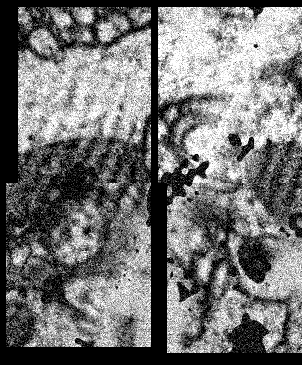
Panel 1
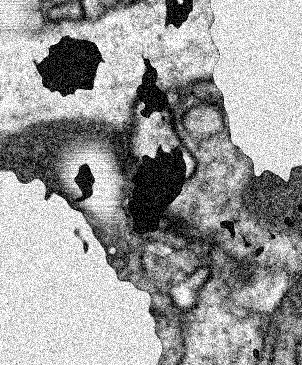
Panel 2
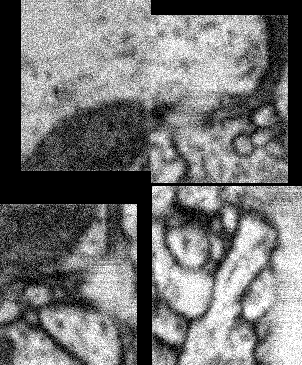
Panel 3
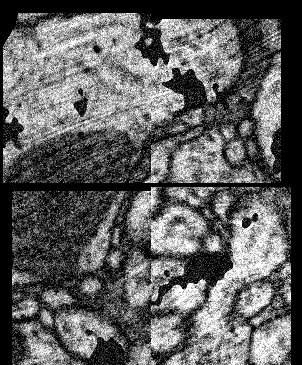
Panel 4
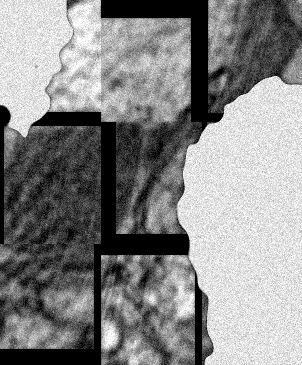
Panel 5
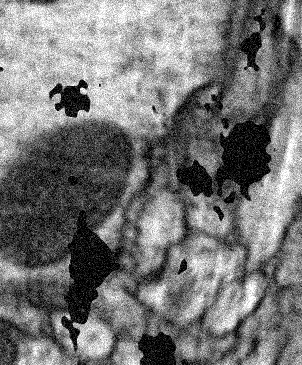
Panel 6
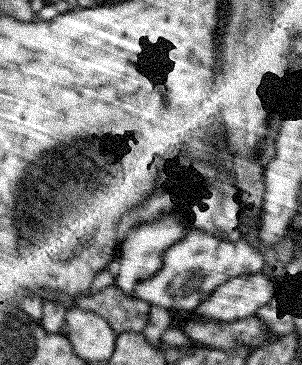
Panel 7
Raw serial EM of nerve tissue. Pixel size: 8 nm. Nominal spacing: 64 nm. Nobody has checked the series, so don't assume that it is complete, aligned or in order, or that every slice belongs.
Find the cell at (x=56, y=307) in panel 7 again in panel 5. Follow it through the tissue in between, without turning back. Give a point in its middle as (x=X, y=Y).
(x=11, y=292)

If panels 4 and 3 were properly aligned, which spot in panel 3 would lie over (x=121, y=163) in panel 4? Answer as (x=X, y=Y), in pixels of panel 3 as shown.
(x=138, y=134)

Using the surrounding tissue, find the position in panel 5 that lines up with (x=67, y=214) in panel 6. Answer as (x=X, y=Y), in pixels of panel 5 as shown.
(x=80, y=226)

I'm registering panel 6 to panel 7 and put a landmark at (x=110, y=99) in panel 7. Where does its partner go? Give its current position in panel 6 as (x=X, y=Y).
(x=114, y=92)

